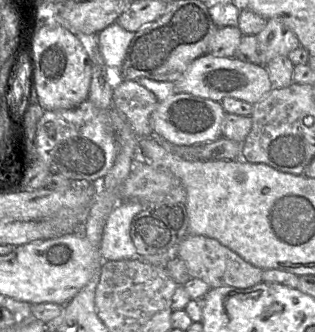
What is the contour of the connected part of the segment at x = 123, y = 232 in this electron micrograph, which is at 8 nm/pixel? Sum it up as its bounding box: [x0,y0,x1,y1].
[99,201,148,261]

